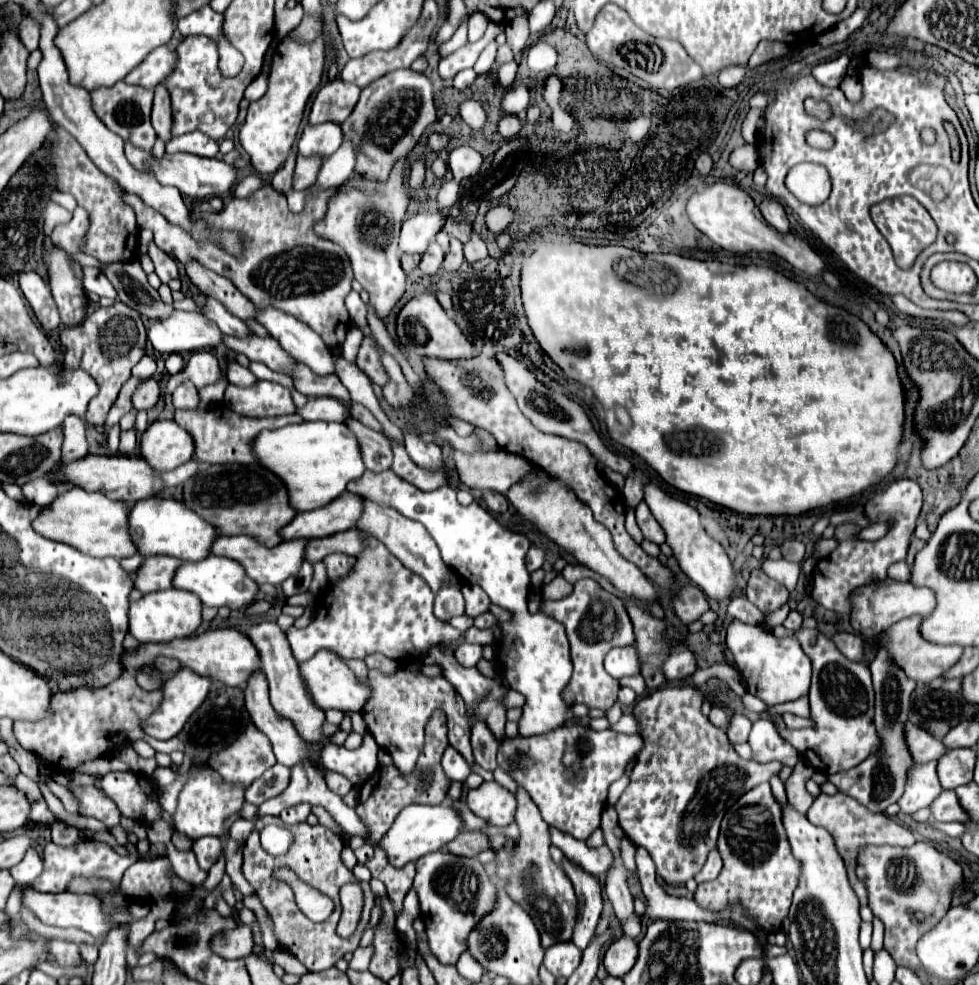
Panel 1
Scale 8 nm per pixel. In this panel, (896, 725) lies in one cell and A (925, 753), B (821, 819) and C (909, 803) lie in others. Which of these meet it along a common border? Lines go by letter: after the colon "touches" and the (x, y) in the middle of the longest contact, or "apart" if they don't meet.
A: touches (905, 744)
B: touches (859, 802)
C: touches (905, 782)

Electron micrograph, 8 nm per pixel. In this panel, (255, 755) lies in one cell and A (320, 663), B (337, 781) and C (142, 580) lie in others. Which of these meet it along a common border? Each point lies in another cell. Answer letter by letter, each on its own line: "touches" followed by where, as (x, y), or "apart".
A: apart
B: apart
C: apart

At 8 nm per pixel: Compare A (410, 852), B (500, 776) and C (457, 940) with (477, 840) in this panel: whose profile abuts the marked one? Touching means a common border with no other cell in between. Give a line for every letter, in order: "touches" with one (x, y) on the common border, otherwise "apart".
A: touches (453, 838)
B: apart
C: touches (459, 855)

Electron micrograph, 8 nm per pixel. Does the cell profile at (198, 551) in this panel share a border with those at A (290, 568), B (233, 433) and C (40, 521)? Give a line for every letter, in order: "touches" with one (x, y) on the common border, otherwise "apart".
A: touches (212, 543)
B: apart
C: touches (128, 532)

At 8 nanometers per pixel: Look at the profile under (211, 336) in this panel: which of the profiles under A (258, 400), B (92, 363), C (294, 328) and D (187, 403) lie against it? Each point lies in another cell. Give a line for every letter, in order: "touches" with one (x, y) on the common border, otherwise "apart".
A: apart
B: touches (146, 332)
C: apart
D: apart

